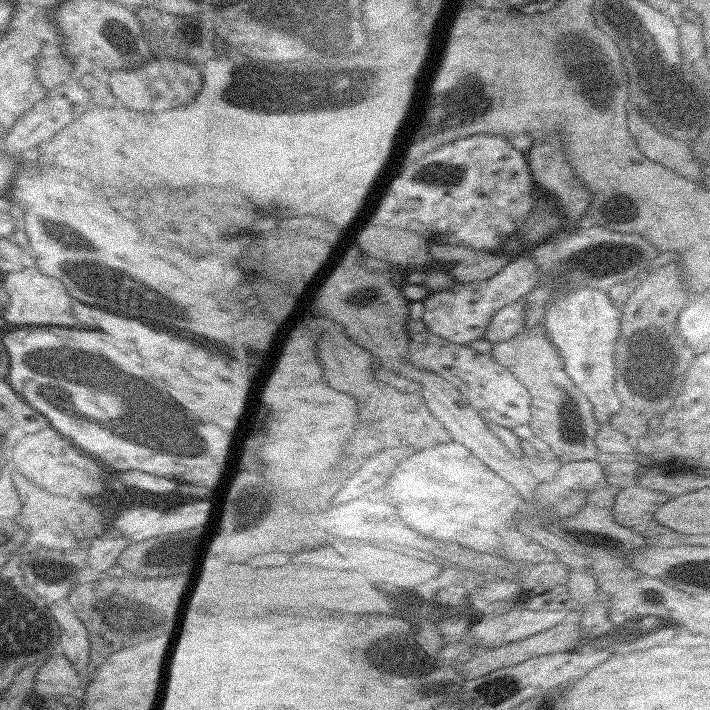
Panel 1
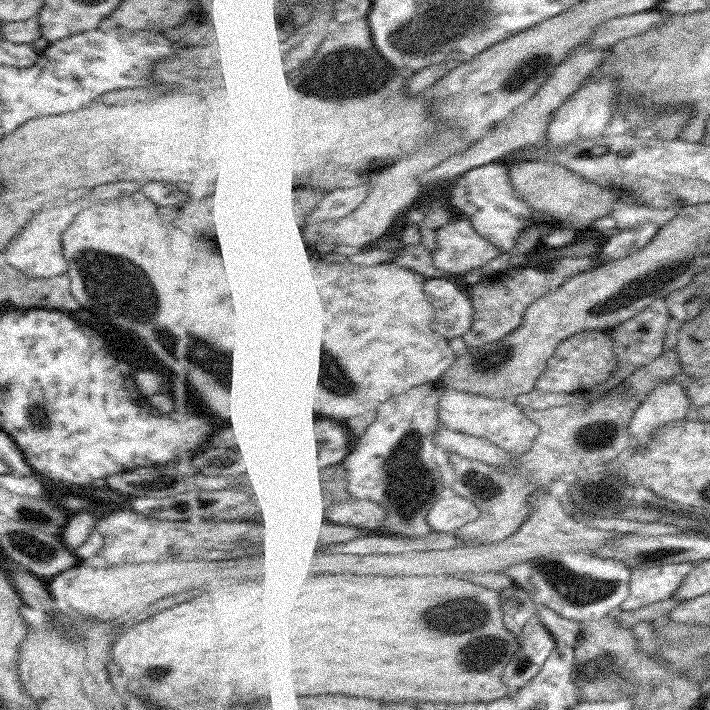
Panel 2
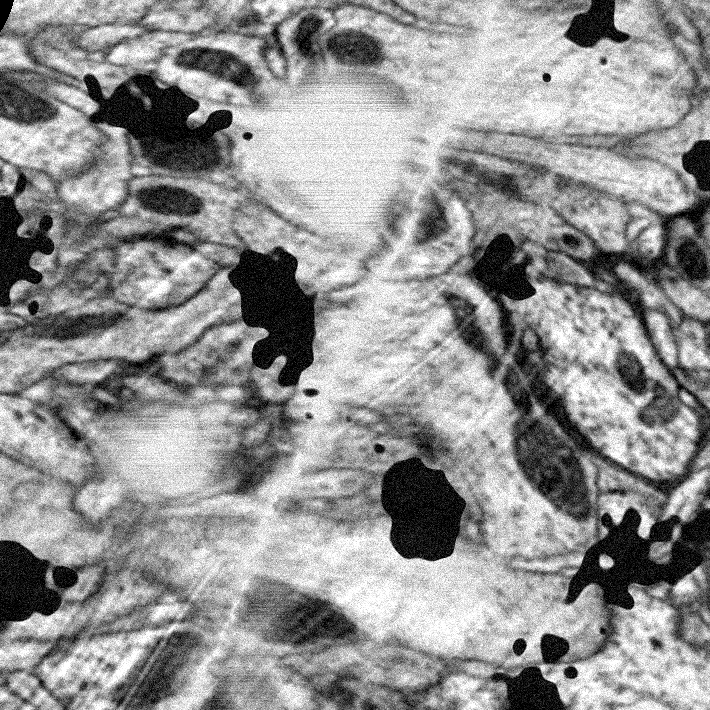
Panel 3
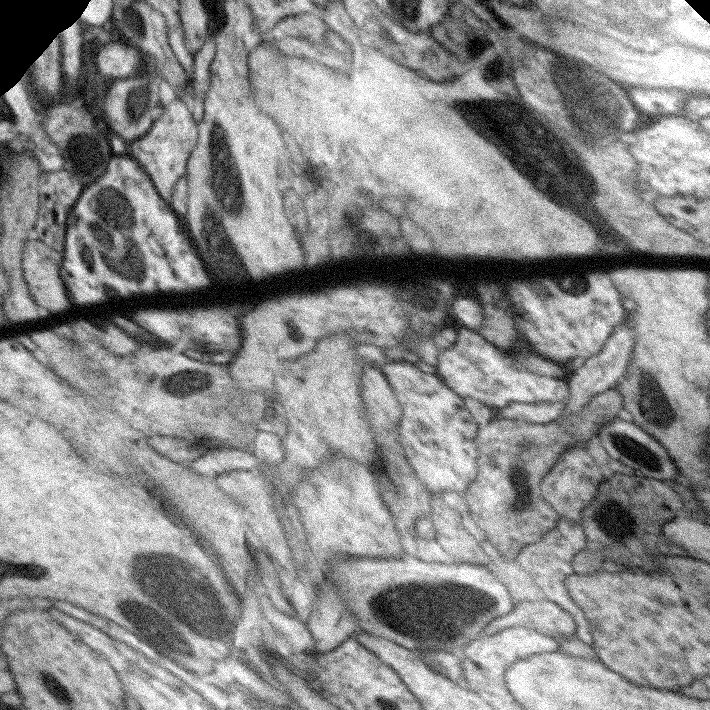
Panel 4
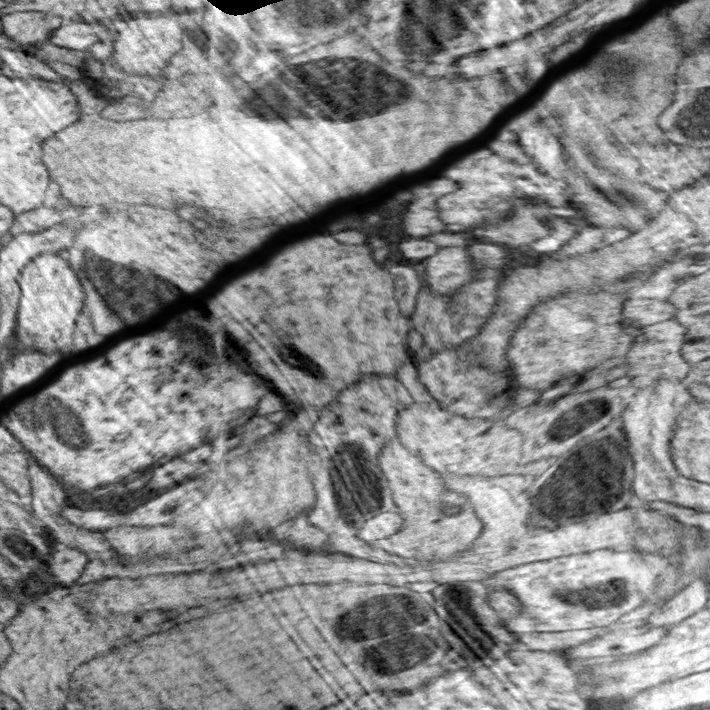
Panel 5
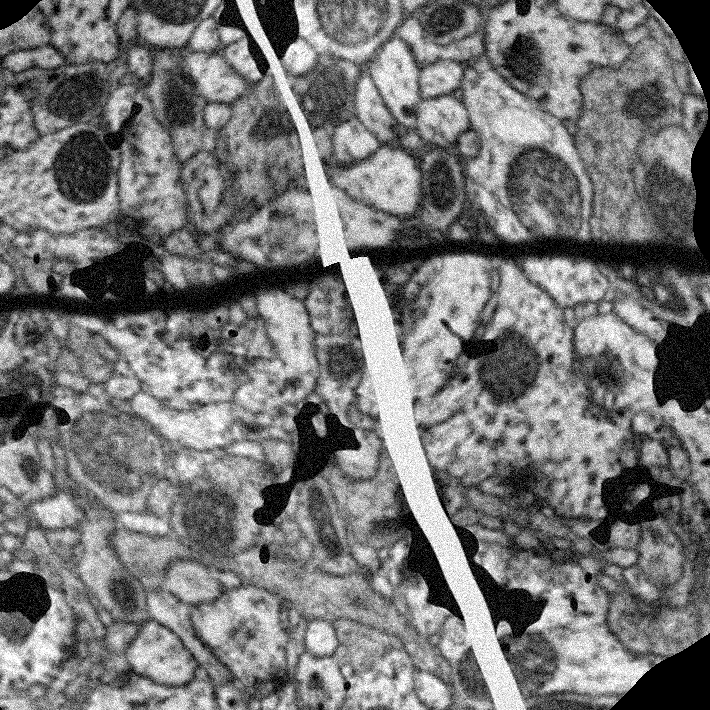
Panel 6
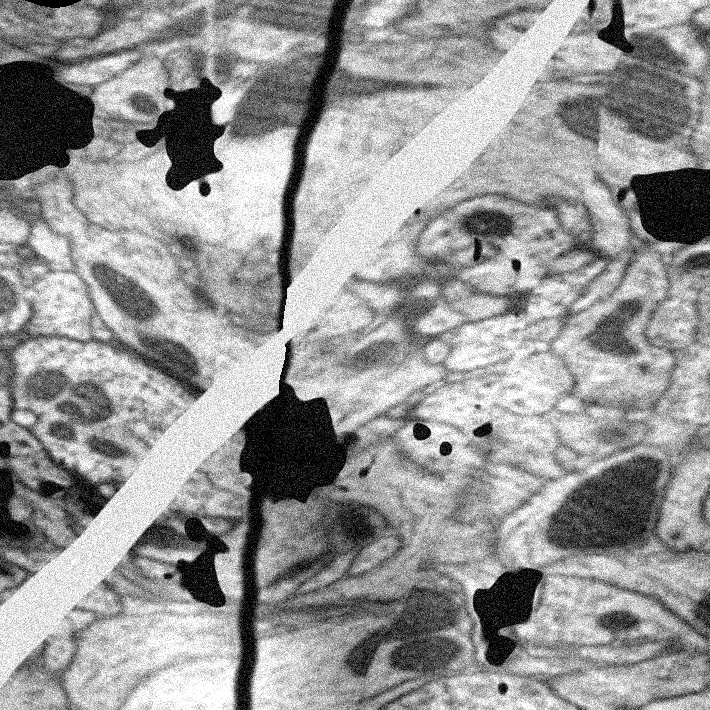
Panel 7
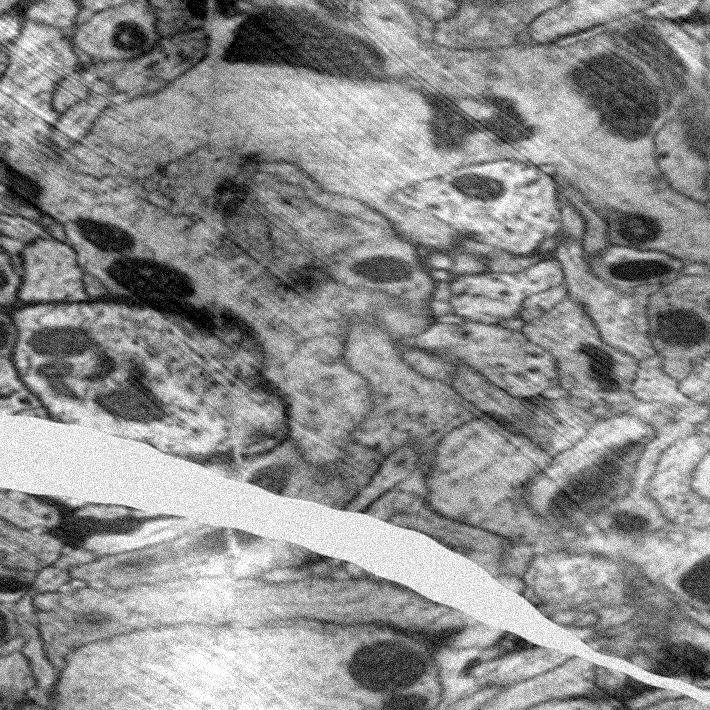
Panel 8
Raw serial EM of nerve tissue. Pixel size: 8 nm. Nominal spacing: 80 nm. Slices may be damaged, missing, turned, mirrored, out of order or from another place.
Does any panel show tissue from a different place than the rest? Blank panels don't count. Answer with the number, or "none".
6

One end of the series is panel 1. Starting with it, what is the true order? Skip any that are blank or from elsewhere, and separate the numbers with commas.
1, 8, 4, 7, 5, 3, 2

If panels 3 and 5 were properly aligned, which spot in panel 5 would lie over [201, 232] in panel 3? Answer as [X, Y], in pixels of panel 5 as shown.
[541, 406]

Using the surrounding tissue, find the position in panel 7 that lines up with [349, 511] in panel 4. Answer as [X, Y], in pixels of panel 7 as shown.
[491, 491]

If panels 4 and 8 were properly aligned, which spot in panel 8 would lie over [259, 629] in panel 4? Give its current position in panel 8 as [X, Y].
[459, 659]

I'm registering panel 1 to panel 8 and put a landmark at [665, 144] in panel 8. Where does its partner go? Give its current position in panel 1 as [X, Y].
[636, 116]

